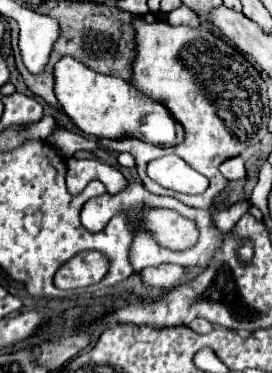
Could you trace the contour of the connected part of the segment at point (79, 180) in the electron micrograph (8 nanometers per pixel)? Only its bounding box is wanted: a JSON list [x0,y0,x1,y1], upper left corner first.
[65,158,127,194]

